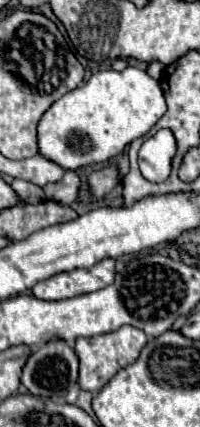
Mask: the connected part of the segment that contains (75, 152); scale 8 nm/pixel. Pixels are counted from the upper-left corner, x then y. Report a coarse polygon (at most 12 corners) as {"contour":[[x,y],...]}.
{"contour":[[137,67],[97,71],[37,125],[63,169],[107,163],[167,111]]}

